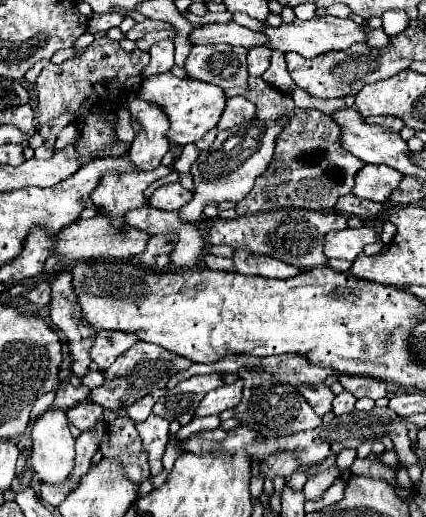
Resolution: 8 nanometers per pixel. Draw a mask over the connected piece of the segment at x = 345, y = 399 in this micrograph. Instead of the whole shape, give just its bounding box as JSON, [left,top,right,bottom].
[333,392,357,416]

